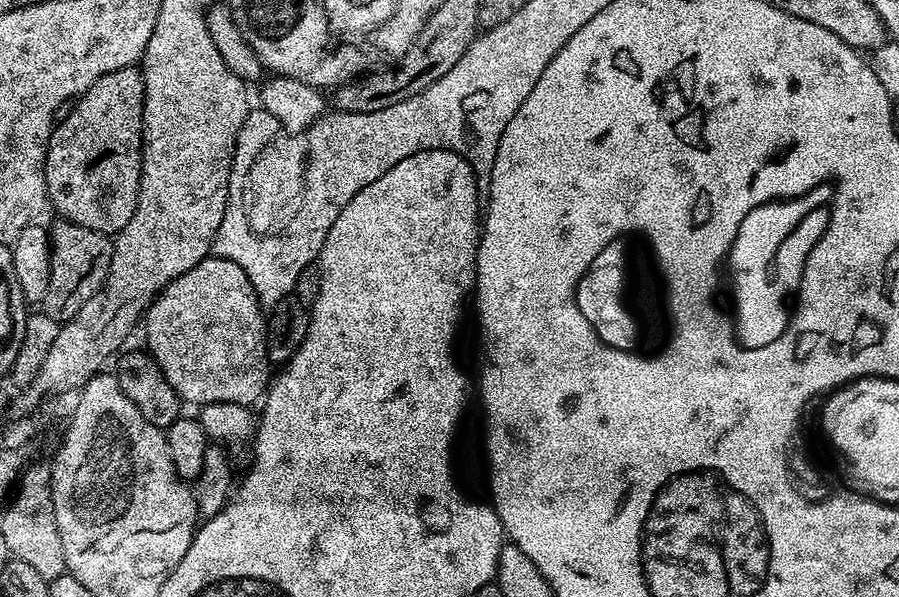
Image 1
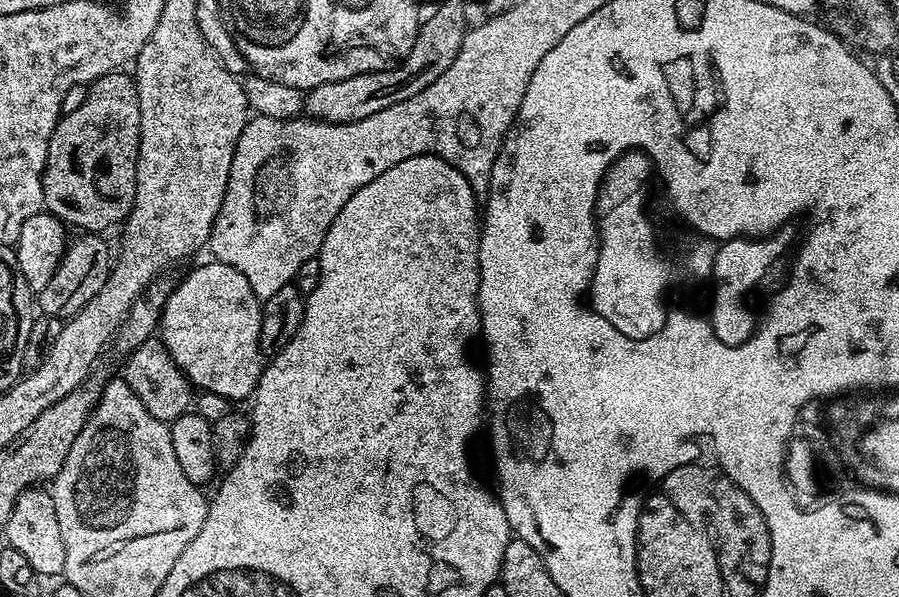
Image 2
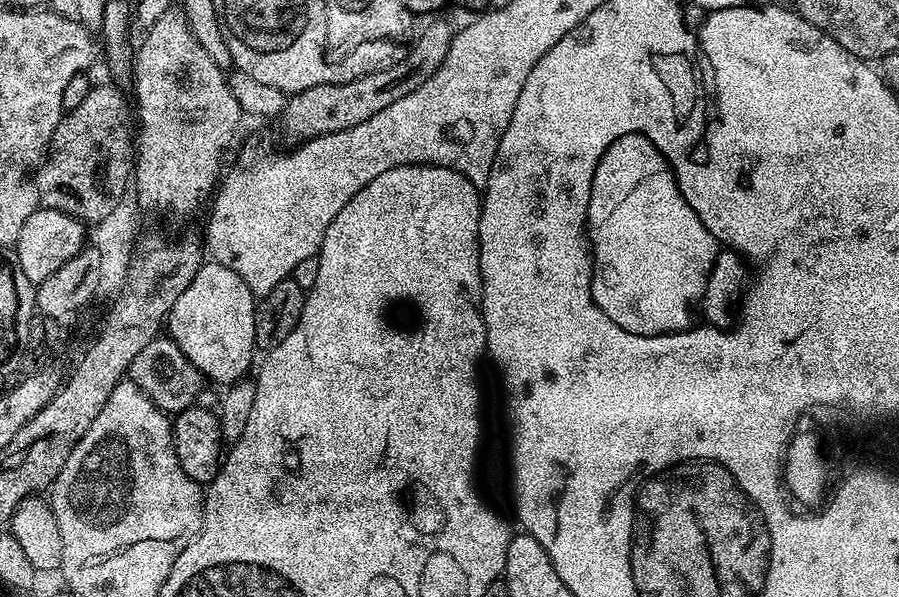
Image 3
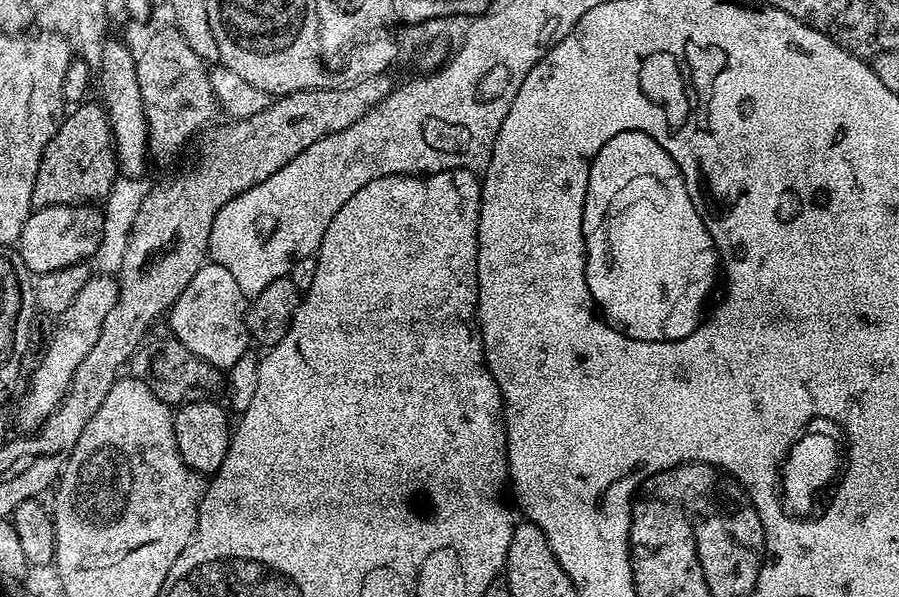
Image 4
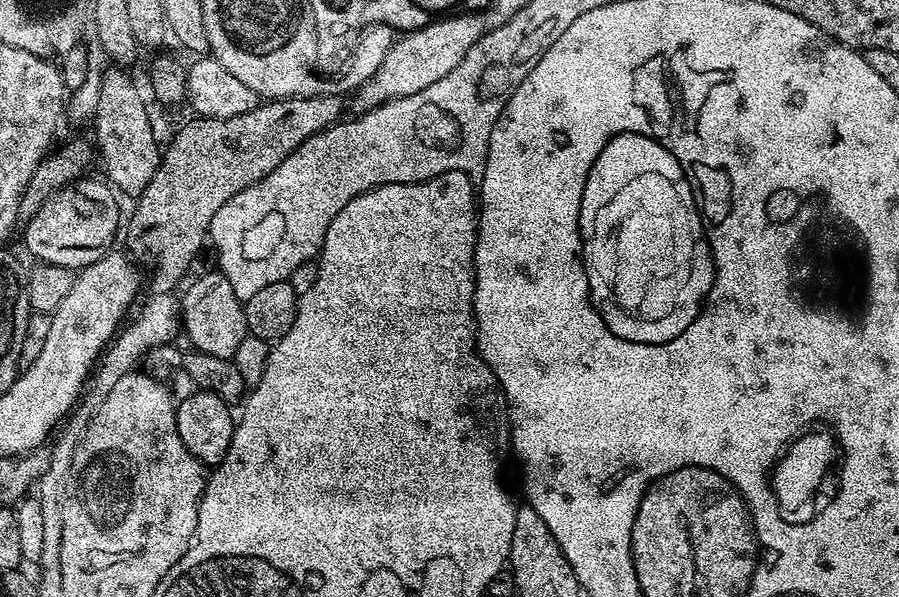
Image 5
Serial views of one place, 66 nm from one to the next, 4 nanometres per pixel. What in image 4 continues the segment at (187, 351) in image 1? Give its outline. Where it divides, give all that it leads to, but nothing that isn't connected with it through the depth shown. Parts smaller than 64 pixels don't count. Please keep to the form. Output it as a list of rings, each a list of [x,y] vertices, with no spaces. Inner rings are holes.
[[[211,262],[205,263],[169,309],[171,333],[195,356],[216,367],[229,368],[250,346],[244,322],[247,305],[247,293],[240,290],[230,270]]]

